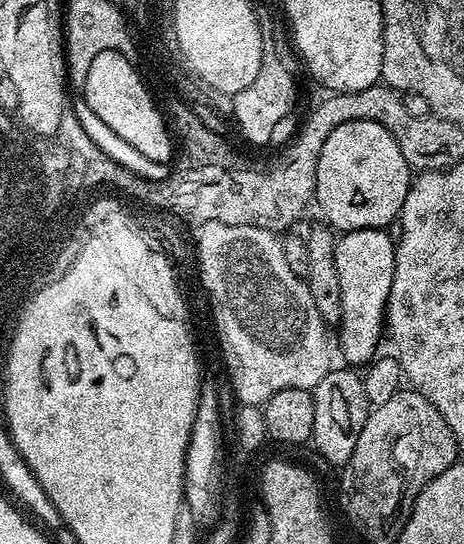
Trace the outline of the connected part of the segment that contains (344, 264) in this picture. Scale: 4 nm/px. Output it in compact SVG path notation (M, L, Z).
M380 227L344 232L335 245L335 270L339 272L339 297L343 305L341 322L341 355L346 364L368 365L378 354L377 342L387 327L385 306L395 277L394 236Z

